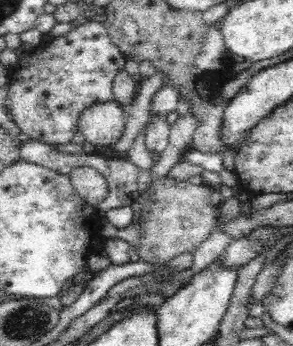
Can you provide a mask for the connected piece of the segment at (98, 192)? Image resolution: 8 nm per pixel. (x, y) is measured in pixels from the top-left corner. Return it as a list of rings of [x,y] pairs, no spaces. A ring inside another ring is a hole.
[[[77,167],[68,174],[74,190],[88,203],[100,204],[108,194],[108,181],[91,167]]]

